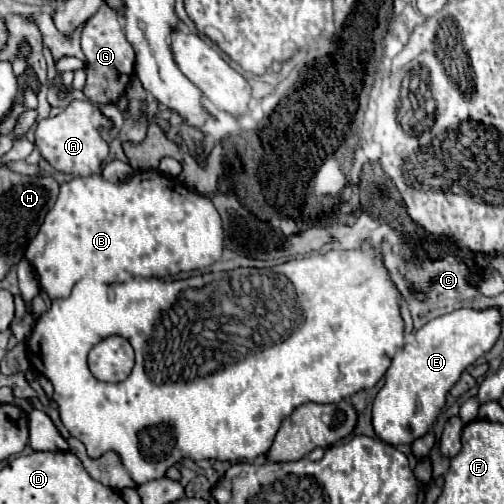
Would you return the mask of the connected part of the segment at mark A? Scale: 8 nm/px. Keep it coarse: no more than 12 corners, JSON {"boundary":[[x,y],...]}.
{"boundary":[[89,101],[39,121],[35,145],[59,173],[99,173],[109,155]]}

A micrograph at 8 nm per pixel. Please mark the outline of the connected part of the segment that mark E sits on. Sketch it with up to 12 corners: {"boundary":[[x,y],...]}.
{"boundary":[[501,313],[437,317],[395,355],[375,435],[411,445],[461,373],[499,339]]}

